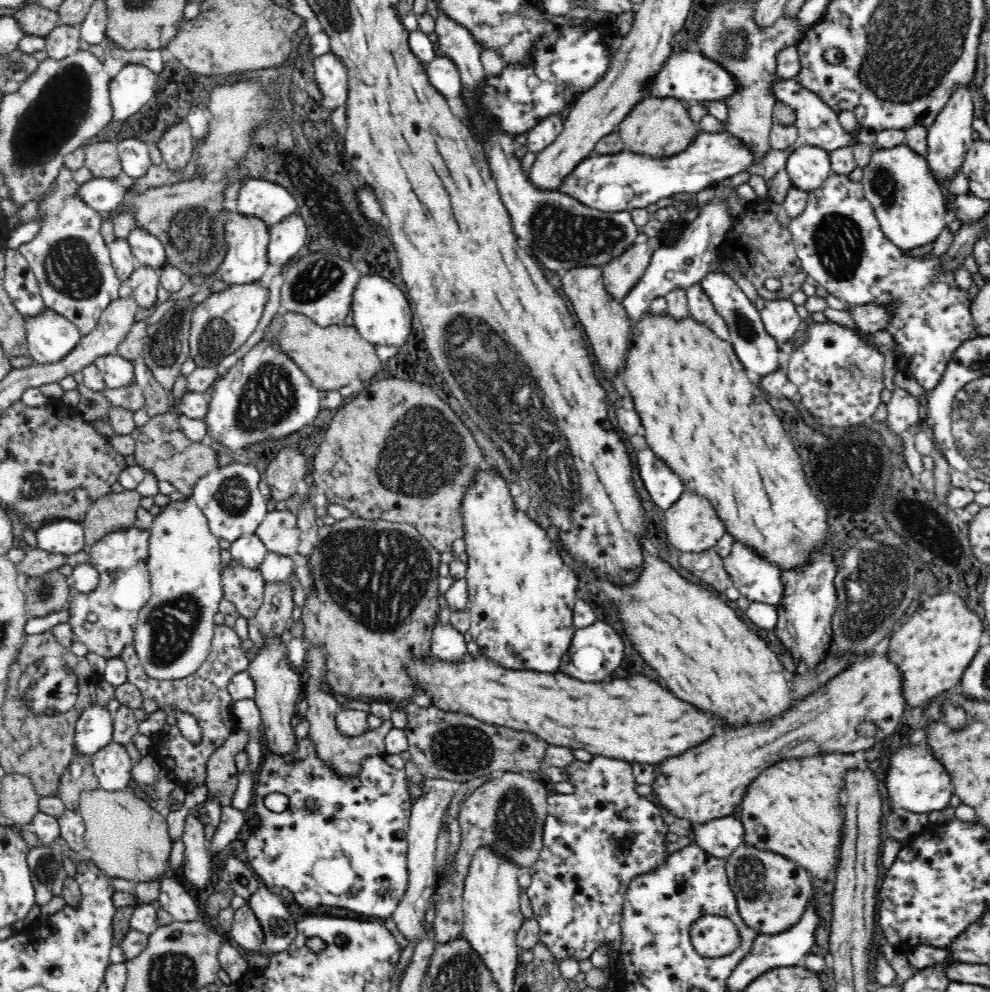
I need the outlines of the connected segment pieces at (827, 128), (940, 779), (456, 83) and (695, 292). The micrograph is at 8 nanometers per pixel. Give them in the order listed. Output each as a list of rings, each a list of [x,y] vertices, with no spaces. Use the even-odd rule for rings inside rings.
[[[783,79],[782,82],[776,84],[772,82],[772,90],[774,91],[774,95],[776,95],[777,101],[786,103],[796,113],[797,132],[801,143],[819,146],[828,152],[844,145],[851,146],[852,143],[858,143],[850,142],[850,133],[845,132],[841,128],[836,116],[837,112],[832,110],[832,107],[828,106],[815,92],[808,90],[798,83],[796,79]]]
[[[904,744],[890,754],[885,782],[890,804],[896,806],[896,809],[916,814],[928,815],[934,811],[941,811],[944,806],[948,806],[948,798],[954,792],[944,766],[934,758],[930,746],[922,744]]]
[[[438,55],[432,62],[426,64],[426,71],[430,83],[446,97],[454,115],[466,123],[461,106],[462,77],[458,65],[454,64],[448,55]]]
[[[700,281],[693,282],[686,289],[686,294],[692,317],[696,317],[699,322],[705,322],[719,338],[729,339],[730,330],[726,322],[722,320],[720,313],[716,311],[714,303],[710,301],[708,293],[702,289],[702,283]]]

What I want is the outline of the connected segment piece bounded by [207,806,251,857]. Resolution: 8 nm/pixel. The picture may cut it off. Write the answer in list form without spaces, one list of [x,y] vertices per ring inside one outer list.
[[[232,806],[221,807],[222,816],[212,838],[208,840],[207,850],[211,857],[217,856],[226,846],[236,839],[242,826],[248,822],[250,813],[244,814],[234,811]]]

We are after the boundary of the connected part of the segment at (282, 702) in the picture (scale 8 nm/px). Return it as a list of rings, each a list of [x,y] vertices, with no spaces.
[[[280,636],[272,638],[273,645],[268,649],[262,649],[254,660],[251,660],[248,673],[254,679],[256,685],[255,703],[261,712],[262,740],[265,755],[294,756],[298,736],[294,731],[297,715],[294,714],[294,704],[299,702],[304,693],[305,678],[291,665],[286,665],[286,659],[282,659],[282,643]]]

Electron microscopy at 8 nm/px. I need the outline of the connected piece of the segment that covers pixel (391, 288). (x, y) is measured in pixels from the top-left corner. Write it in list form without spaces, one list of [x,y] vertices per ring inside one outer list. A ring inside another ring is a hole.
[[[380,276],[358,277],[351,300],[354,328],[364,341],[375,345],[400,347],[406,342],[412,328],[415,327],[415,318],[404,292],[394,283],[380,278]]]

